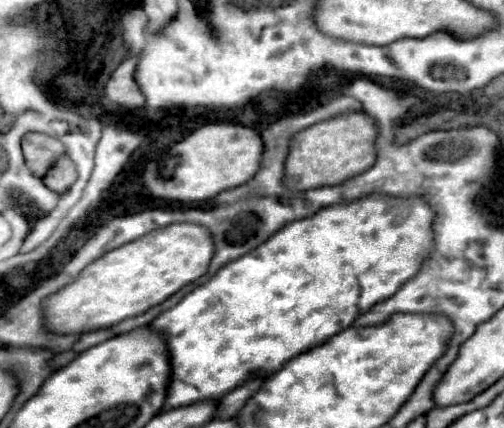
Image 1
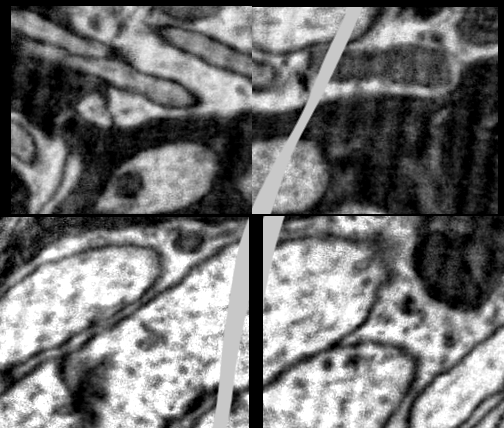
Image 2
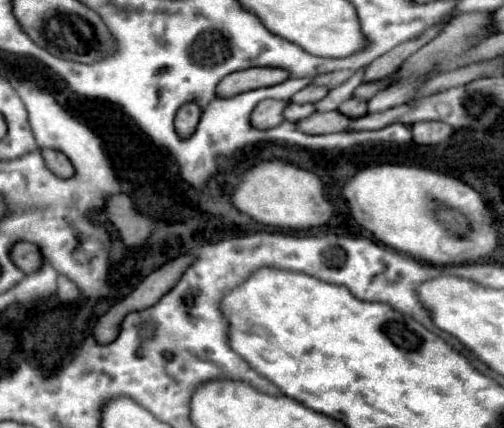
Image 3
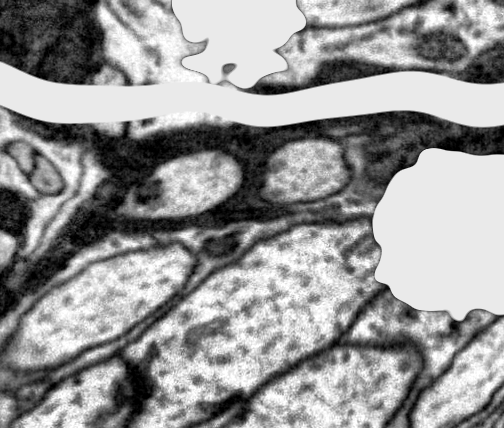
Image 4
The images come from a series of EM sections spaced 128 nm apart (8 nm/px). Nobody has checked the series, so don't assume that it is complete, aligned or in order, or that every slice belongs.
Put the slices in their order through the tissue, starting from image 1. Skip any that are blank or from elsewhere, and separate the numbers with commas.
1, 4, 2, 3

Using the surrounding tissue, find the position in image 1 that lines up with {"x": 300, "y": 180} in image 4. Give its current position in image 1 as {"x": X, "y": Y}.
{"x": 301, "y": 171}

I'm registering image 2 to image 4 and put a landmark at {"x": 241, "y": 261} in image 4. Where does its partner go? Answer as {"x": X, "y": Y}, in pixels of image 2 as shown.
{"x": 229, "y": 257}

